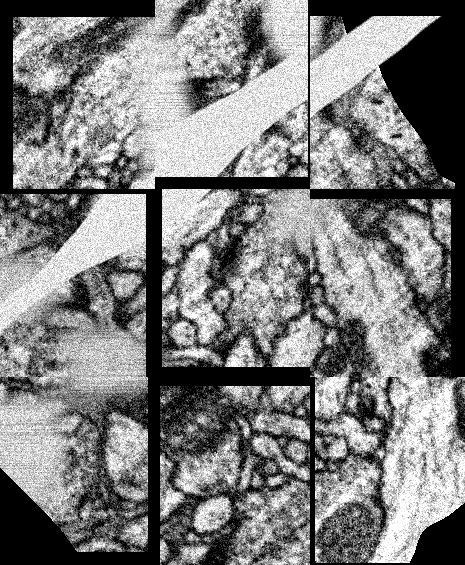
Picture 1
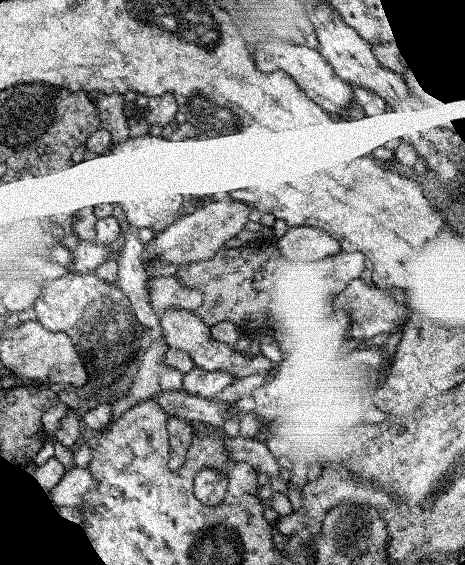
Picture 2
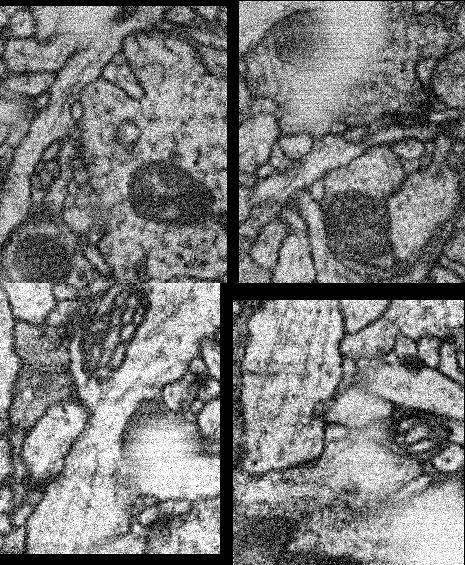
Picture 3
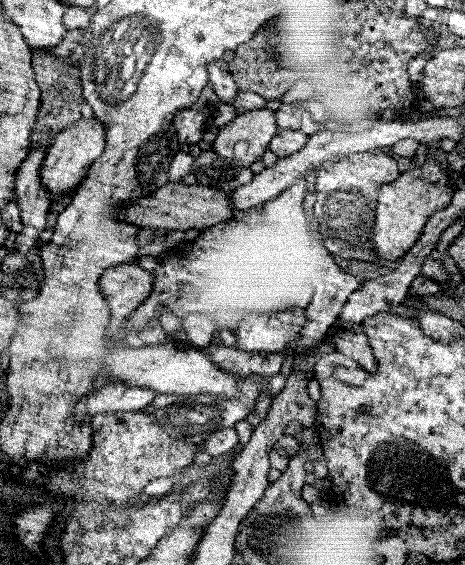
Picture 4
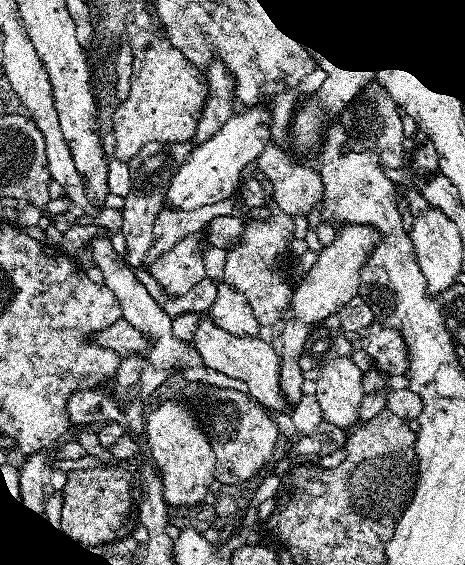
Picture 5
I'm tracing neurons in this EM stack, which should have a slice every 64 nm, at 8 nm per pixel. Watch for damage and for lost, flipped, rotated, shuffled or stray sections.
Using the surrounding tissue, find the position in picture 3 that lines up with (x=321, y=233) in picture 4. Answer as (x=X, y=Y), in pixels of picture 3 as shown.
(x=327, y=234)

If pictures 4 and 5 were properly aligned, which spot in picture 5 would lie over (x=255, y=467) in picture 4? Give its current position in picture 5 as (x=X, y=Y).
(x=75, y=184)

